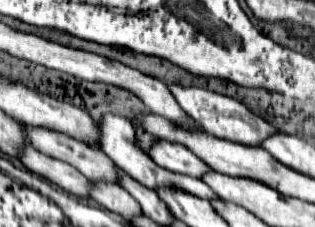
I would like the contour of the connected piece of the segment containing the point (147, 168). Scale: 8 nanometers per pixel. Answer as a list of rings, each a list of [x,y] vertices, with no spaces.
[[[103,115],[103,119],[99,121],[99,135],[101,135],[101,149],[105,151],[105,155],[109,155],[109,159],[113,159],[113,163],[121,169],[125,169],[133,179],[137,179],[139,183],[143,183],[145,187],[149,189],[155,189],[155,187],[161,187],[161,185],[171,185],[171,187],[179,187],[187,193],[193,193],[201,199],[213,199],[217,197],[201,179],[195,179],[195,177],[187,177],[187,175],[177,175],[177,173],[171,173],[167,169],[161,169],[159,165],[153,163],[153,159],[141,151],[141,147],[137,145],[137,131],[133,127],[133,123],[125,117],[119,117],[119,115]]]

